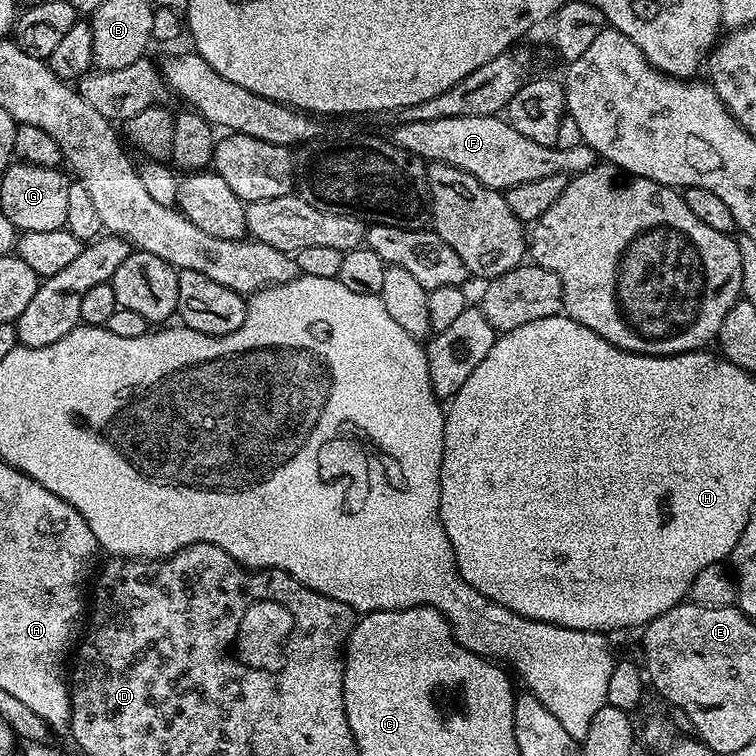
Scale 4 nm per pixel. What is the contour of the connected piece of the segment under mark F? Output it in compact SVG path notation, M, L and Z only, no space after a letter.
M467 116L466 118L434 118L434 122L400 122L390 133L392 143L402 150L431 163L448 163L472 174L482 186L507 190L522 182L538 182L550 174L574 177L598 162L596 151L581 142L571 150L547 148L526 134L518 134L507 119L500 116Z

